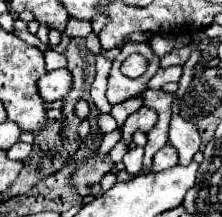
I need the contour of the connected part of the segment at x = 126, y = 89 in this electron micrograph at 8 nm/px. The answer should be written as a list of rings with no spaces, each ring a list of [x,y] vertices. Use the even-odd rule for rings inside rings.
[[[127,43],[121,47],[121,53],[117,55],[117,59],[113,61],[111,73],[109,73],[109,85],[107,85],[107,99],[111,105],[121,103],[133,95],[137,95],[141,89],[145,89],[145,83],[157,73],[159,69],[159,57],[153,55],[151,47],[147,43]],[[143,51],[143,57],[149,61],[147,71],[139,77],[139,79],[129,79],[121,73],[121,63],[125,61],[125,57]]]

